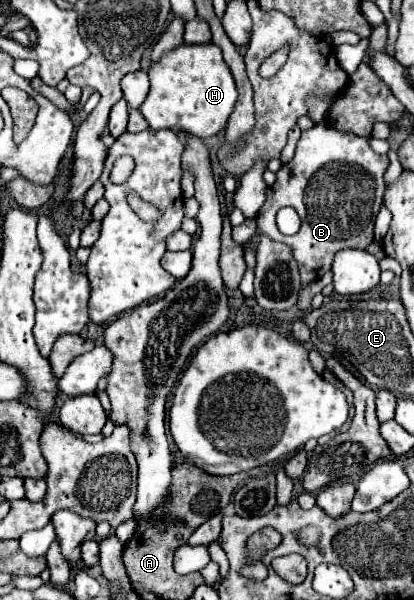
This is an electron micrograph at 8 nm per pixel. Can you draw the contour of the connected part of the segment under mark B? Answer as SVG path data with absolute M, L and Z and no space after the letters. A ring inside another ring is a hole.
M313 125L311 129L305 129L301 133L293 159L275 173L277 181L273 183L273 187L267 189L267 201L257 215L257 235L253 237L251 243L257 243L259 235L267 235L273 241L281 241L289 245L295 261L299 263L301 283L307 285L311 281L321 279L319 275L325 275L331 269L333 257L339 249L343 247L365 249L373 241L373 225L375 225L375 217L379 213L379 207L383 203L383 193L385 193L383 173L387 165L389 165L387 155L377 155L371 149L367 137L357 137L351 131L339 131L327 125ZM285 205L291 205L301 217L301 229L291 237L283 235L275 225L275 215Z

